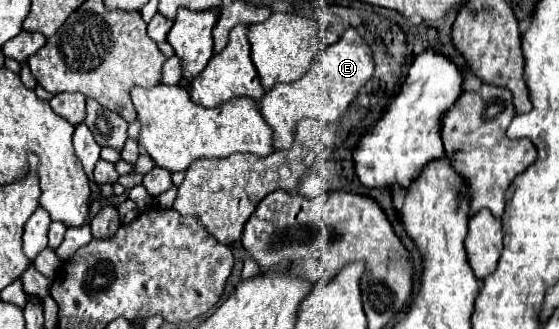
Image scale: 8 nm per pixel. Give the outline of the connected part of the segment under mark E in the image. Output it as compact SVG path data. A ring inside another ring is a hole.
M355 29L345 31L345 35L331 47L321 49L321 53L311 63L311 69L293 83L277 83L259 101L263 121L273 129L273 149L281 151L291 147L293 133L297 131L297 121L317 119L321 123L337 121L355 99L357 91L373 77L373 57L369 45L359 37Z

